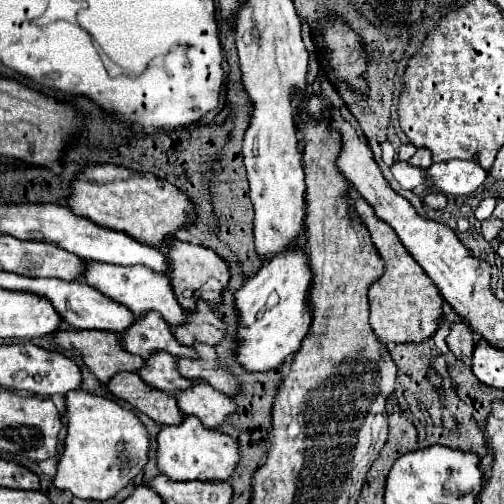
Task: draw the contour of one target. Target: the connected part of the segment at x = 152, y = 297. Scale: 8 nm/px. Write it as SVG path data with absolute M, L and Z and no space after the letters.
M91 263L91 271L87 271L89 285L103 291L105 295L111 295L111 299L119 299L125 307L131 307L135 315L147 315L149 311L159 311L163 319L171 325L183 325L187 319L187 311L177 303L175 293L171 289L171 281L167 275L155 275L153 271L147 271L147 267L119 267L109 263Z

